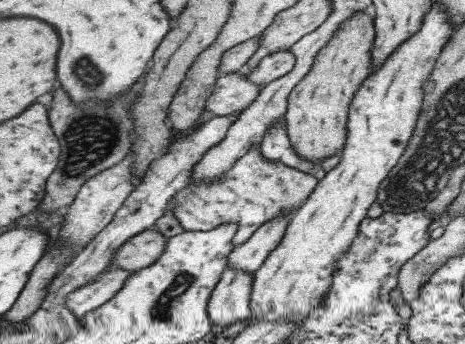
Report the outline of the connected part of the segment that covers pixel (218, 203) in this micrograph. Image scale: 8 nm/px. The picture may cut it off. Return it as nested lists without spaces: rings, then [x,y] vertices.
[[[253,145],[247,155],[243,155],[234,167],[227,173],[213,179],[213,181],[201,181],[201,183],[189,183],[181,191],[177,191],[173,195],[173,202],[169,205],[172,215],[179,221],[181,227],[189,231],[211,231],[215,227],[227,225],[227,223],[239,224],[237,237],[234,243],[247,243],[255,231],[259,231],[259,227],[263,224],[273,221],[275,217],[281,215],[293,215],[303,205],[310,195],[314,193],[315,188],[319,185],[319,179],[314,175],[307,174],[299,169],[288,167],[283,163],[272,163],[263,157],[260,145]]]

